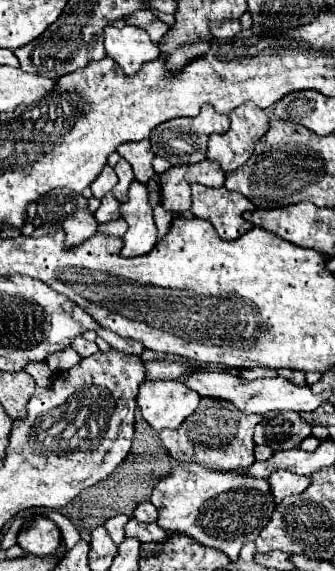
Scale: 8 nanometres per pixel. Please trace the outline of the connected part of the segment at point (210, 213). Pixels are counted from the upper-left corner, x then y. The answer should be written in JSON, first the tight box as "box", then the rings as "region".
{"box":[191,185,255,239],"region":[[[203,185],[191,187],[191,211],[195,217],[209,221],[223,239],[237,239],[253,227],[253,223],[243,219],[245,211],[255,209],[255,205],[241,193],[221,189],[209,189]]]}

